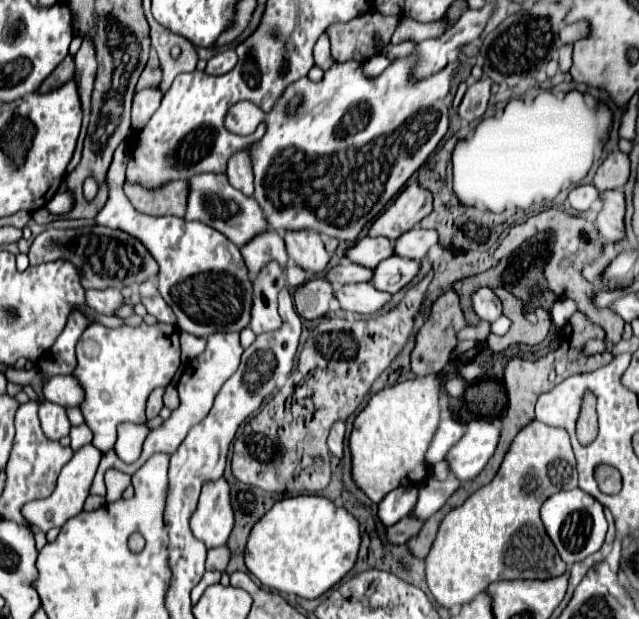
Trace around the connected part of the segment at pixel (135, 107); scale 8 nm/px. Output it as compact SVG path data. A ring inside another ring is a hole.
M146 88L138 92L132 104L132 126L142 128L152 116L152 112L160 106L160 100L162 100L162 94L158 88Z

